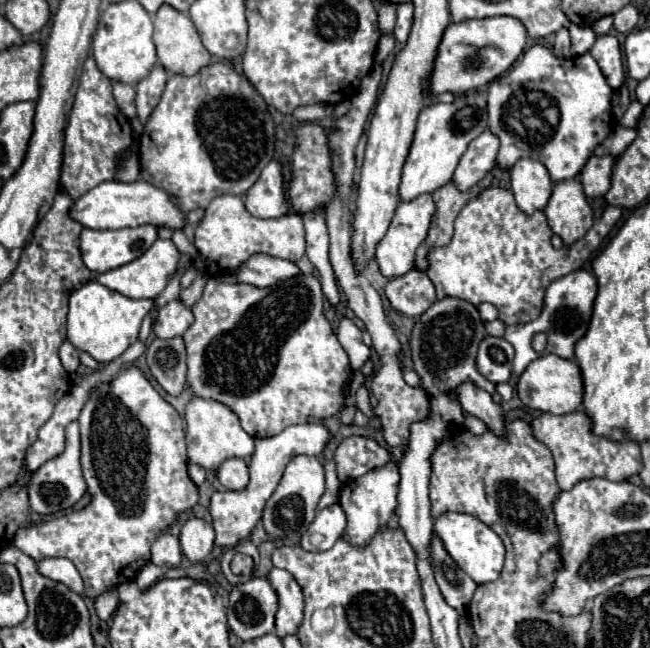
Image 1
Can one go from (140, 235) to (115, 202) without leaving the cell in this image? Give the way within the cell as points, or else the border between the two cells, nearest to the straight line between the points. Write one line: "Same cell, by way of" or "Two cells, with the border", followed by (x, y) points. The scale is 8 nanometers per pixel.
Two cells, with the border (84, 228), (90, 228), (93, 230), (110, 230), (141, 226), (141, 224), (154, 224), (158, 227)

